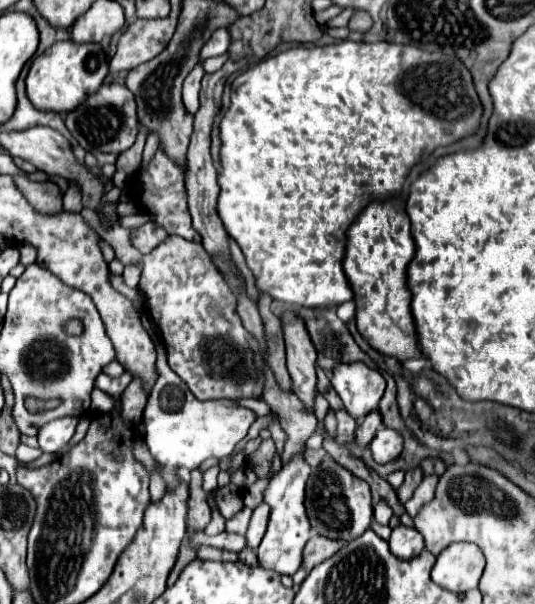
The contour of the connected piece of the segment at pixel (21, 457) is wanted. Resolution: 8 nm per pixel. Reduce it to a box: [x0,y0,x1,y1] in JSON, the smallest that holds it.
[16,443,36,463]

